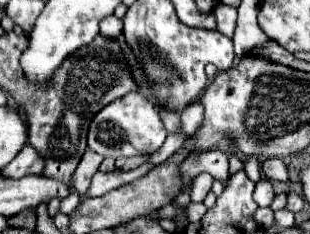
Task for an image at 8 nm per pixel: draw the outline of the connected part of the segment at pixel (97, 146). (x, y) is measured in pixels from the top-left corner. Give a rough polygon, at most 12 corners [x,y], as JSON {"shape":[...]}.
{"shape":[[139,92],[107,104],[87,144],[101,156],[143,156],[167,138]]}

